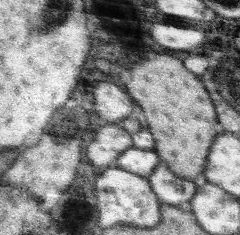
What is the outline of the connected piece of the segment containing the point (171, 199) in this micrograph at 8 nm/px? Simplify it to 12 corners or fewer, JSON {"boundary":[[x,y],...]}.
{"boundary":[[160,163],[151,186],[160,203],[180,205],[194,197],[194,181]]}

